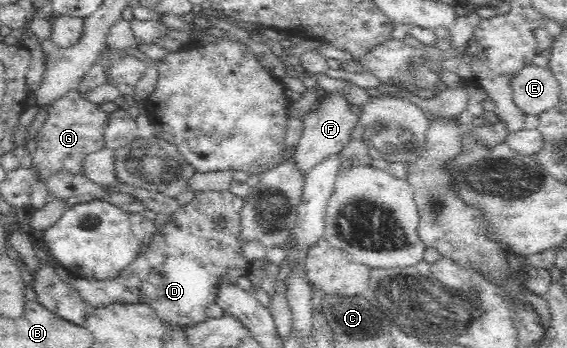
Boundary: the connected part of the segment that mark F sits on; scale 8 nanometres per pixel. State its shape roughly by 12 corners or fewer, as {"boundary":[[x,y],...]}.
{"boundary":[[321,92],[302,118],[294,160],[305,172],[340,153],[361,117],[345,93]]}

